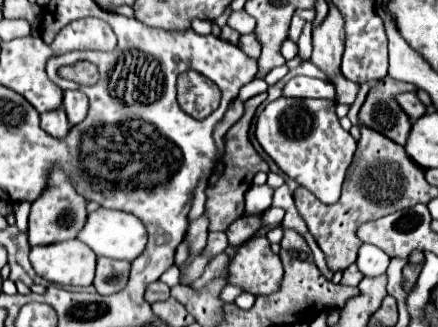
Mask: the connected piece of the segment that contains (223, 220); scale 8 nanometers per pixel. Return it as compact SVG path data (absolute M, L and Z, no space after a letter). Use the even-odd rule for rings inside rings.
M266 92L246 100L242 118L226 134L226 152L224 152L222 160L218 162L218 172L220 172L220 164L222 164L222 176L220 174L212 174L210 180L208 180L208 190L206 190L206 194L208 194L206 210L208 210L208 216L210 216L210 232L226 230L236 218L240 218L244 214L244 194L252 186L252 178L258 172L268 172L268 164L258 156L258 152L254 150L254 146L248 140L248 130L250 130L252 116L254 116L256 108L264 100L266 100Z

